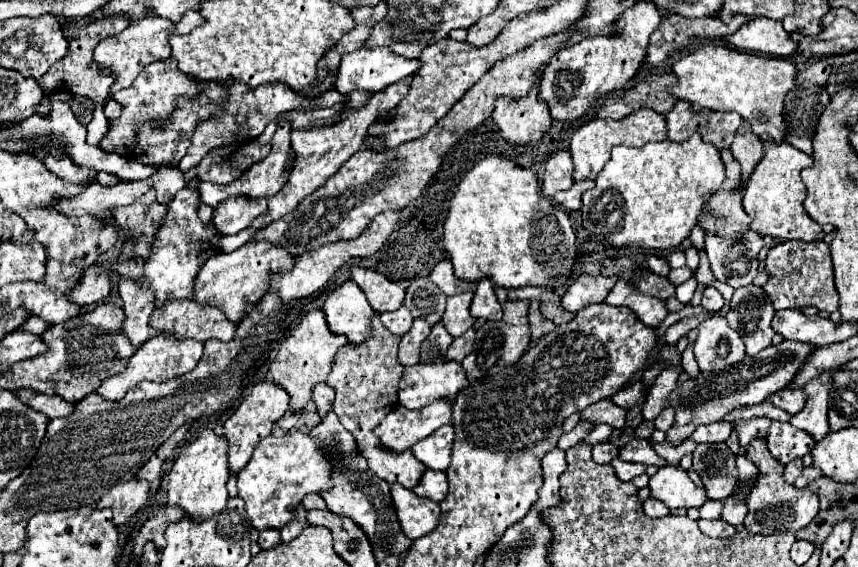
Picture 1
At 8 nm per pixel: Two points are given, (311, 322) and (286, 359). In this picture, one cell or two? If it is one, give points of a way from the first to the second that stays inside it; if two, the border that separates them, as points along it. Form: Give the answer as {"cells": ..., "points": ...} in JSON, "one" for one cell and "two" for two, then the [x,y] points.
{"cells":"one","points":[[315,337],[292,360]]}

